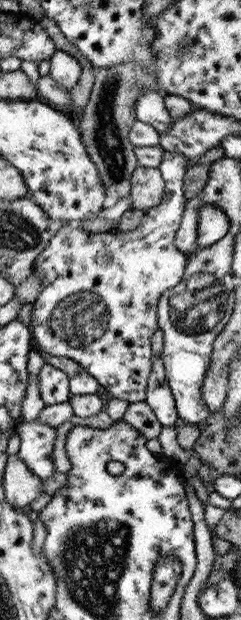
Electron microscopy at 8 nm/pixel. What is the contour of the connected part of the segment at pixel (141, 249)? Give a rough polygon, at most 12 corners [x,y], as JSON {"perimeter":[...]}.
{"perimeter":[[188,158],[131,231],[67,223],[40,251],[32,346],[145,398]]}

